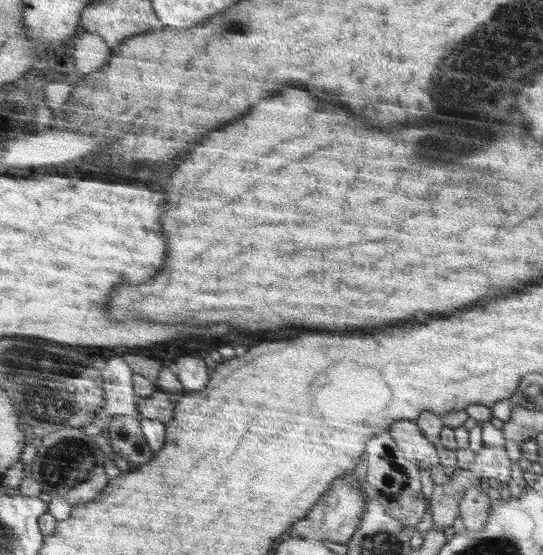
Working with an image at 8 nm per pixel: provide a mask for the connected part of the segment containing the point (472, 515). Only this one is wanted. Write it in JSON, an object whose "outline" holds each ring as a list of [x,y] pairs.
{"outline":[[[479,484],[465,492],[460,500],[459,516],[467,531],[477,532],[484,528],[490,516],[490,501]]]}

